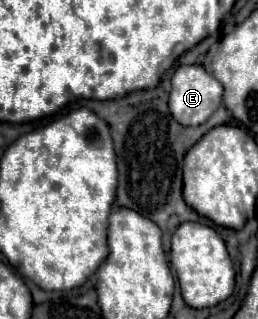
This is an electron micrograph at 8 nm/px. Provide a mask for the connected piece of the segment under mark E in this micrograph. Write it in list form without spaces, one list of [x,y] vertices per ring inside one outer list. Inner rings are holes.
[[[178,66],[172,76],[170,112],[184,126],[204,124],[222,104],[220,82],[202,66]]]

